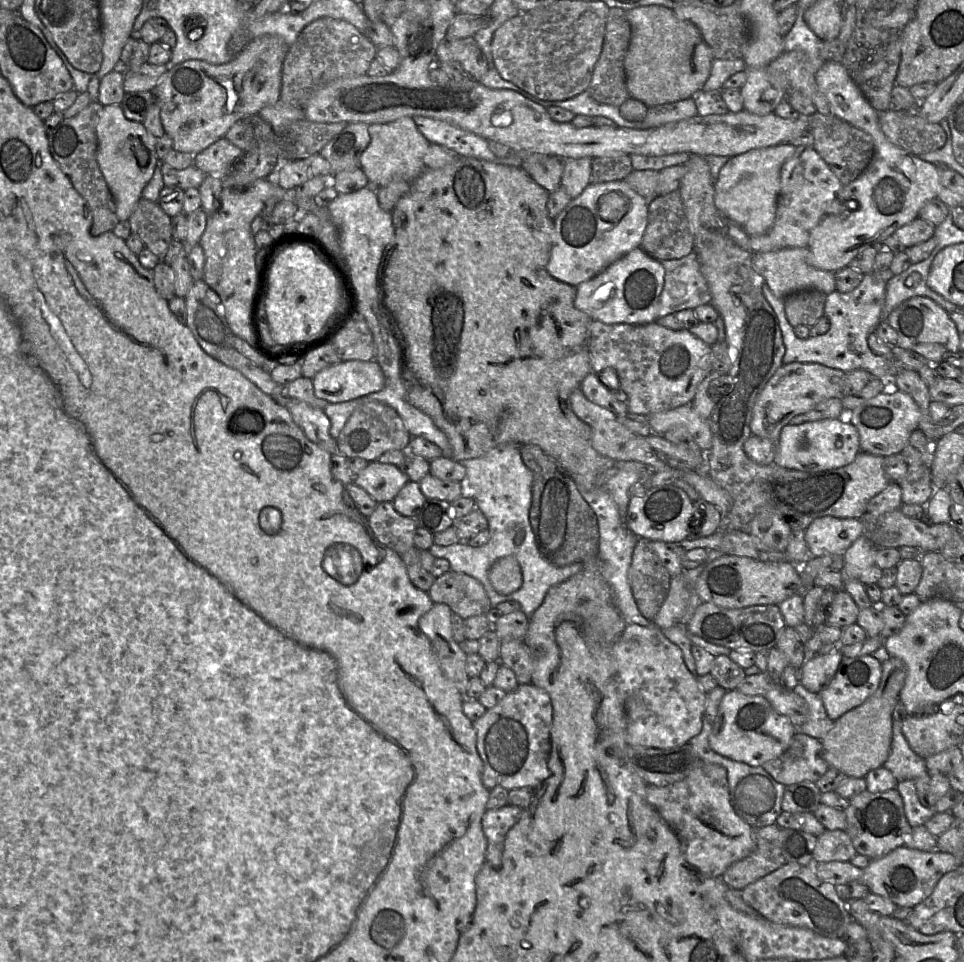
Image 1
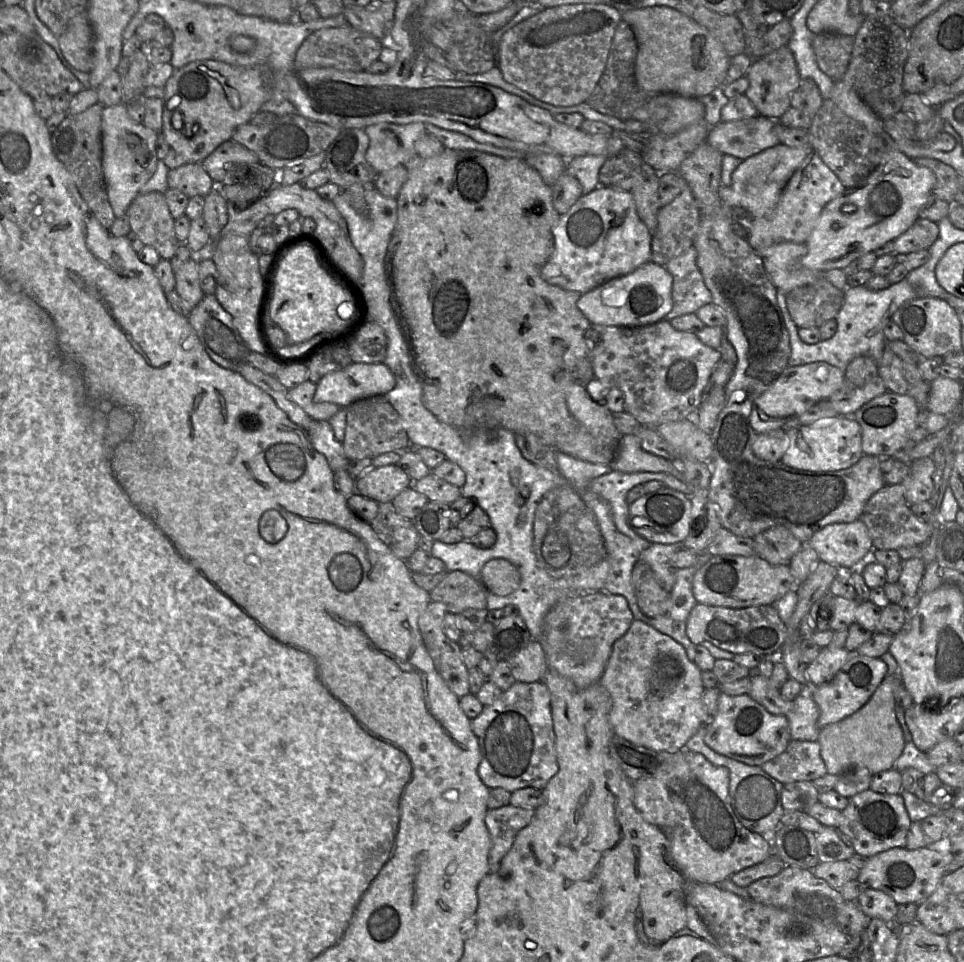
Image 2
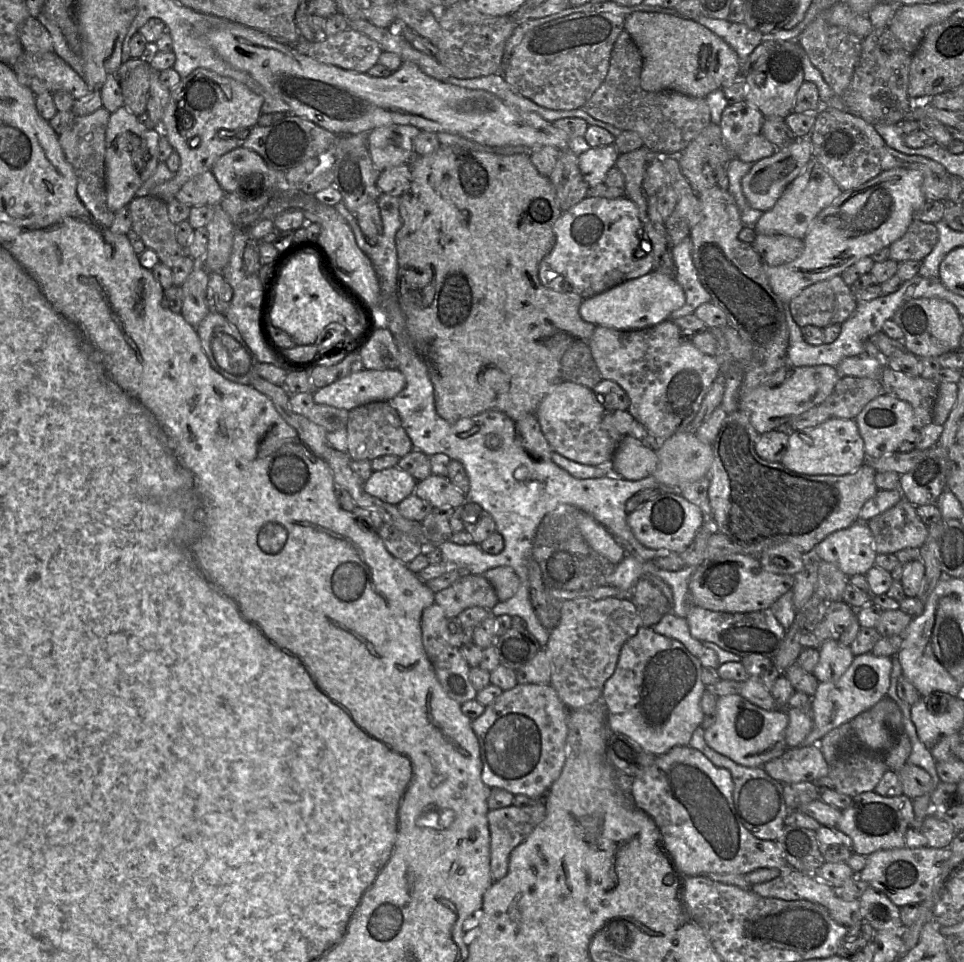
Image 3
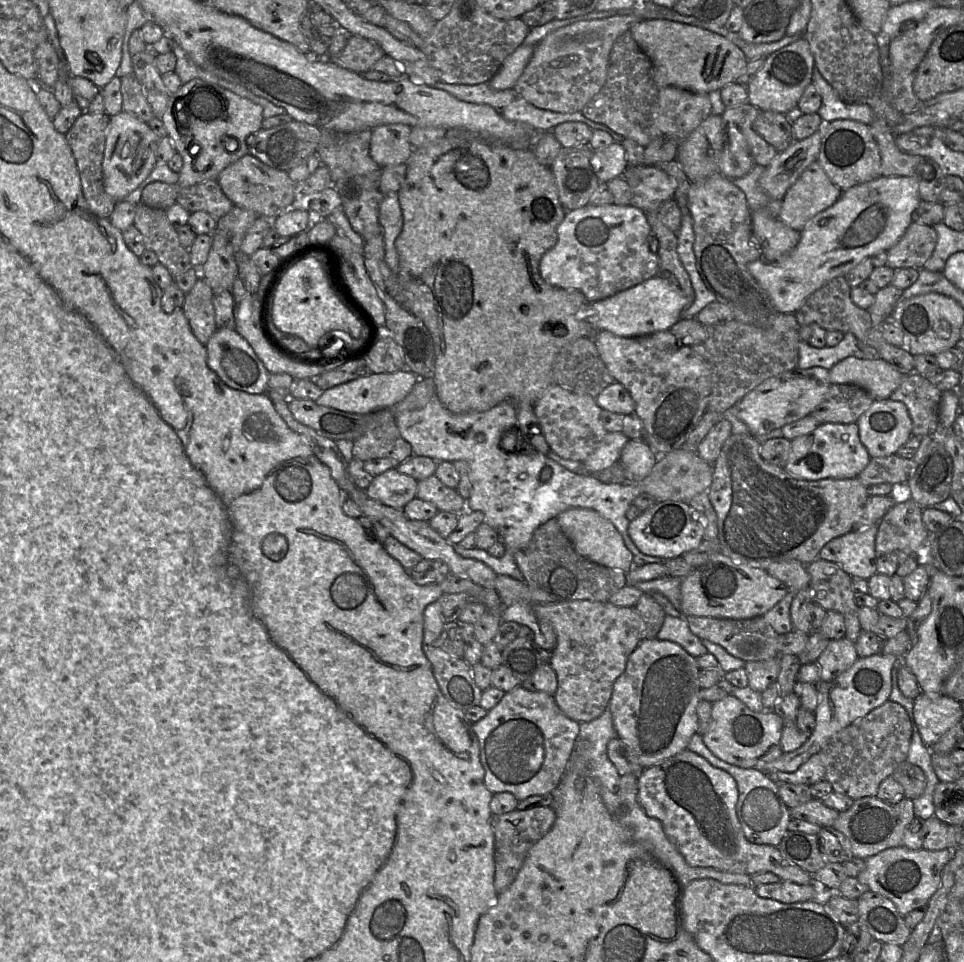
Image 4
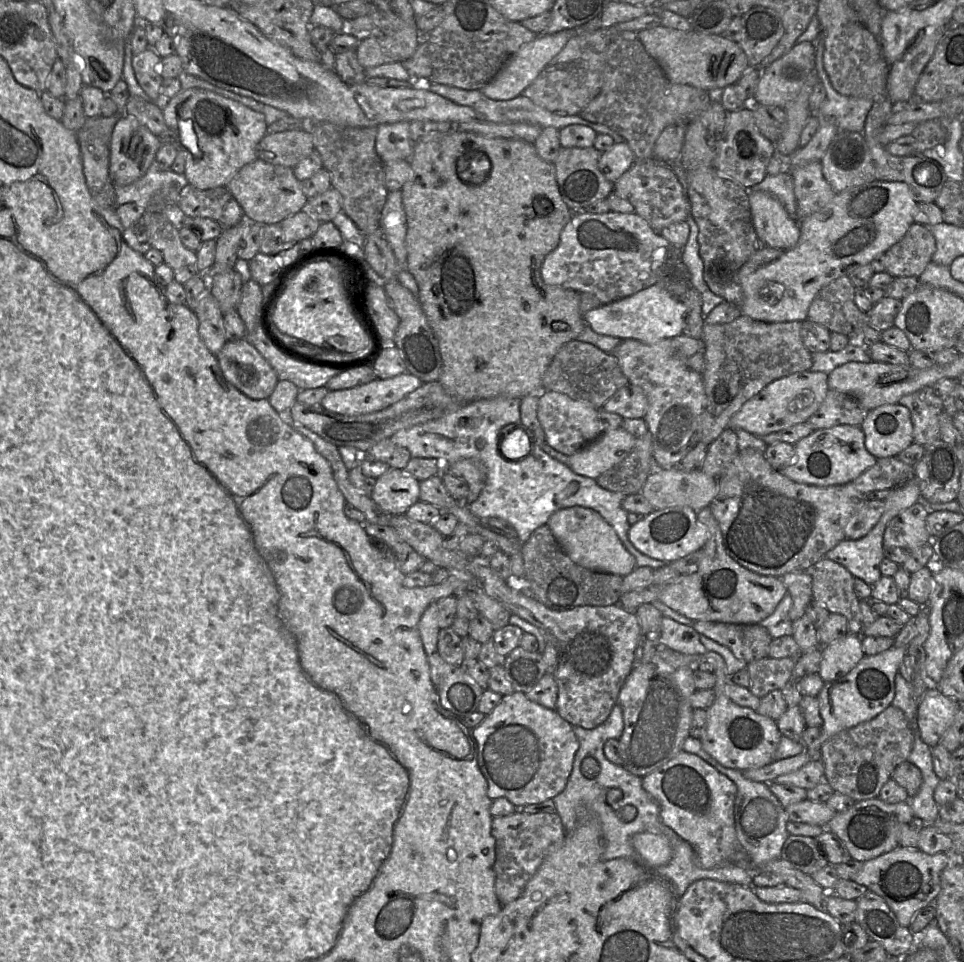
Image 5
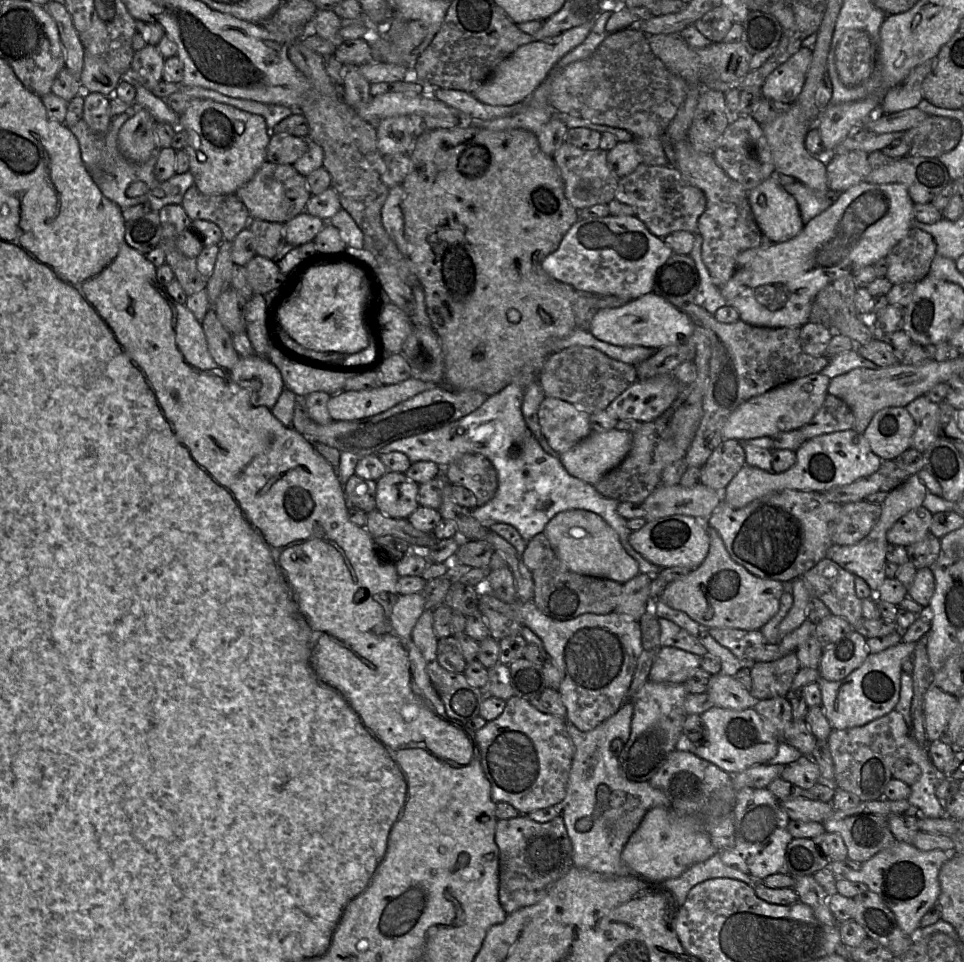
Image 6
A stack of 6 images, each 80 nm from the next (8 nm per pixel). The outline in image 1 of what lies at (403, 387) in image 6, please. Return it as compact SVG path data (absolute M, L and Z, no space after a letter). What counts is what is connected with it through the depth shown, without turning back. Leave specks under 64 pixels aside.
M348 360L321 370L312 383L317 398L341 403L382 390L385 376L375 360Z

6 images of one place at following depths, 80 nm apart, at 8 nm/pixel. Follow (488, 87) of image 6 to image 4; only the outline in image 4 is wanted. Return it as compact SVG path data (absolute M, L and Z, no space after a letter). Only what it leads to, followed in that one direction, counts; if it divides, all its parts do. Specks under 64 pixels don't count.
M521 45L502 63L493 78L488 82L494 90L513 89L530 61L535 45Z

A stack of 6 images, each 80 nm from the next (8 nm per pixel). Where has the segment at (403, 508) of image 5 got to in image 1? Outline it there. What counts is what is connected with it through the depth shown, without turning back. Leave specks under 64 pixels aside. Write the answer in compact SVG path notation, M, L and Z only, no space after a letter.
M369 462L353 482L365 490L377 503L392 502L401 488L410 481L399 467L393 464Z

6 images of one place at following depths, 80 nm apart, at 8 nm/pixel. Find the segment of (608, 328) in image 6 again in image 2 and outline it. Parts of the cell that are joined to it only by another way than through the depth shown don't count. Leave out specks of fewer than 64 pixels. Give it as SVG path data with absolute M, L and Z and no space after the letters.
M649 261L629 274L612 279L581 294L577 307L591 324L617 327L640 327L665 320L673 308L672 276L664 265Z

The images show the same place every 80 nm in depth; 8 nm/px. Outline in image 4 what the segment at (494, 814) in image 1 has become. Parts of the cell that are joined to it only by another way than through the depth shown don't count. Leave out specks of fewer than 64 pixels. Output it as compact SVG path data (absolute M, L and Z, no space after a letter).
M540 806L513 810L501 815L492 815L494 833L494 888L497 894L504 892L515 880L529 850L553 826L556 819L553 808Z

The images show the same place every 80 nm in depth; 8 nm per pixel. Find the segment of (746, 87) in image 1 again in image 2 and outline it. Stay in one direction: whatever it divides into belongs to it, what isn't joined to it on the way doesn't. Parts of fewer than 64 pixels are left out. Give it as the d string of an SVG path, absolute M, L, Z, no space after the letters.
M787 44L766 56L754 59L746 77L749 86L744 95L759 115L779 122L780 117L791 106L791 96L801 82L794 56Z

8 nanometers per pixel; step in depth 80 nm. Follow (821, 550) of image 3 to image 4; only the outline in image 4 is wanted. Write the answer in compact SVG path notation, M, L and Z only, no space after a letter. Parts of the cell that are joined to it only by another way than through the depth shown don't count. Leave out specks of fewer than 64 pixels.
M877 523L837 537L820 551L819 558L835 562L852 577L868 580L877 573Z

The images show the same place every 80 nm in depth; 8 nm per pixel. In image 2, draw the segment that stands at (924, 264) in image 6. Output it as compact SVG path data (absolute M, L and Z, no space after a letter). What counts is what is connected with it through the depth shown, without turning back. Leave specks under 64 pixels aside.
M917 219L912 226L894 241L894 255L902 257L912 252L929 250L939 235L938 224Z

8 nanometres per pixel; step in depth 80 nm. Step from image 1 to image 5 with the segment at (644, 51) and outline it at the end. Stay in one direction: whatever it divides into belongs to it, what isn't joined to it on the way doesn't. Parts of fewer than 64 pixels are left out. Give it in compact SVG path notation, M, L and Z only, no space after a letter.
M662 24L637 32L647 53L654 58L673 83L689 85L704 91L733 85L748 70L748 58L737 42L723 35L681 31Z

